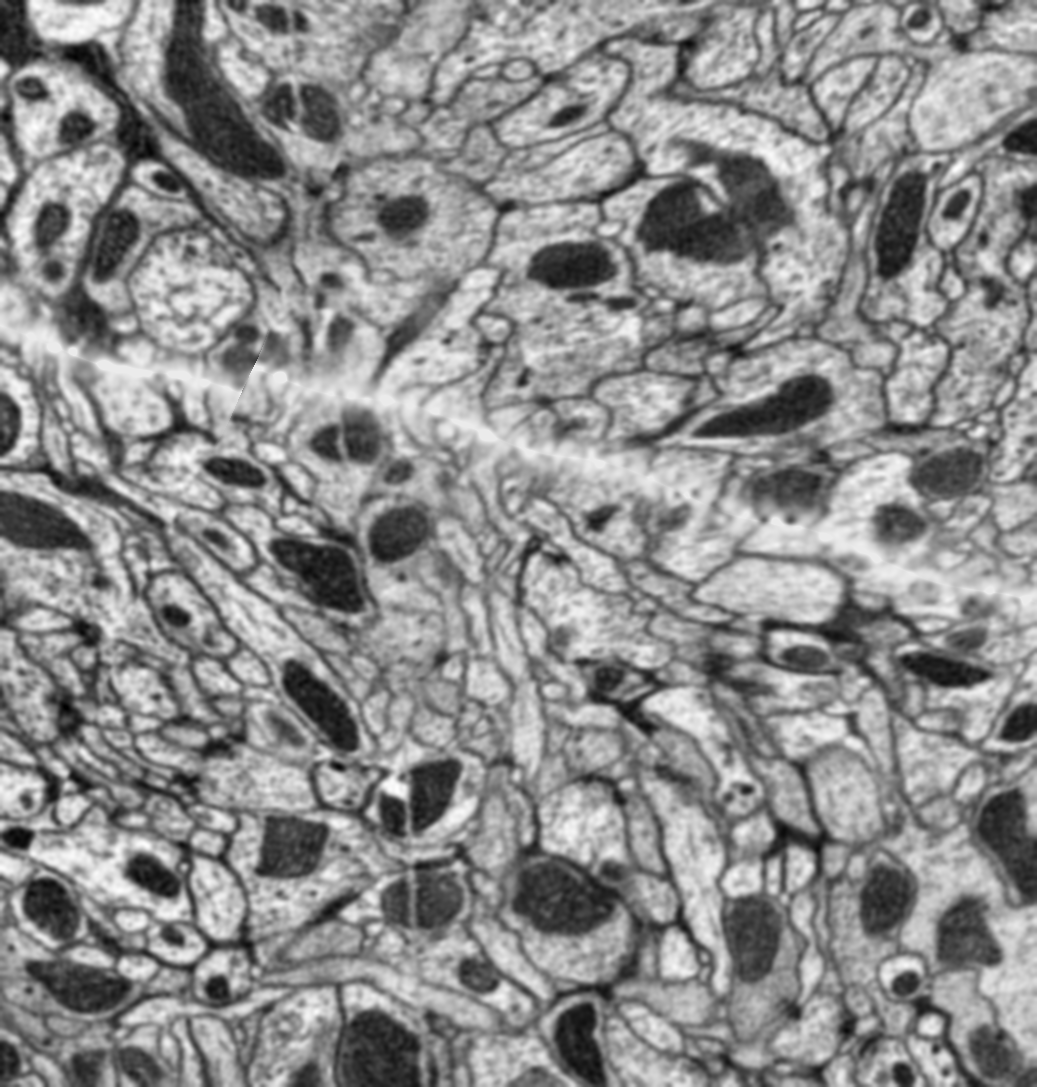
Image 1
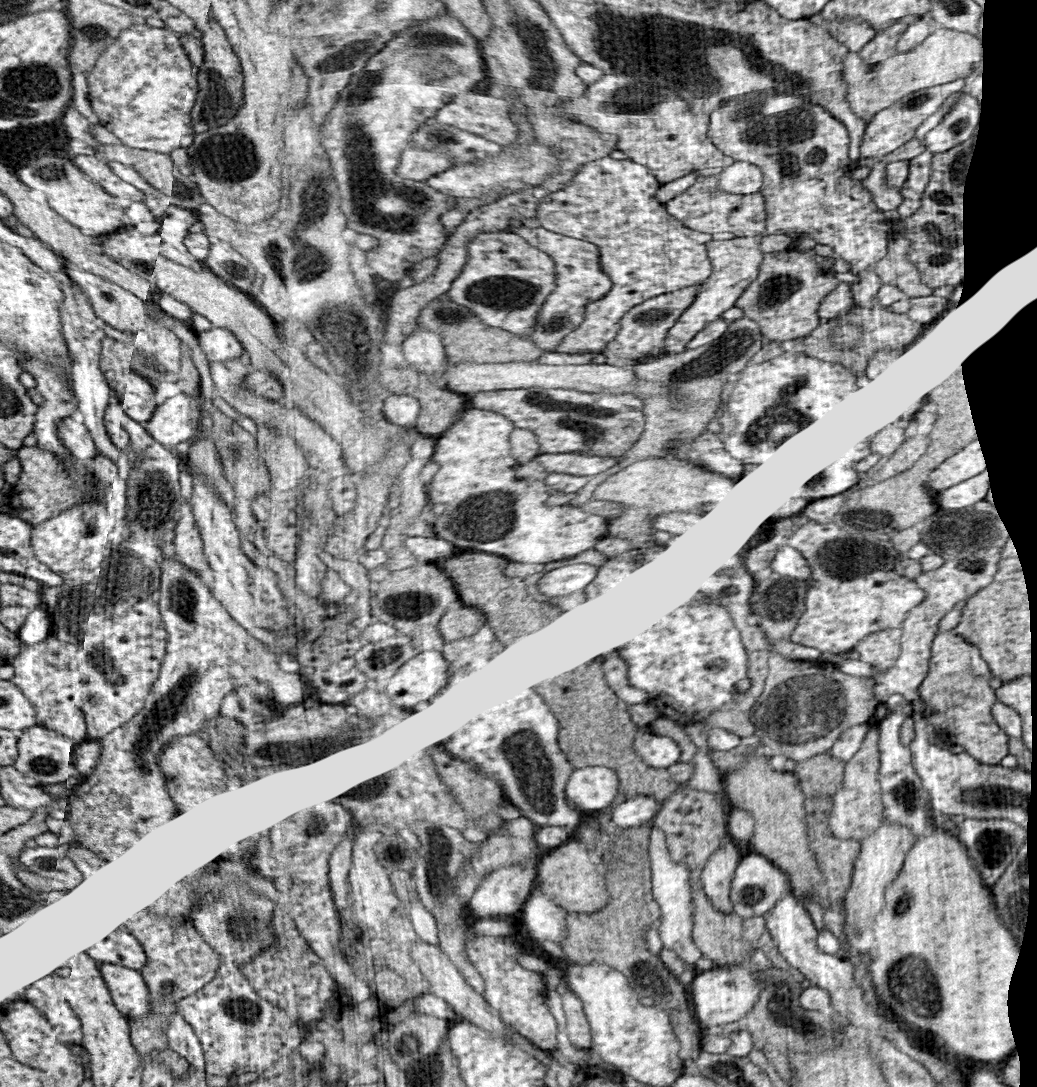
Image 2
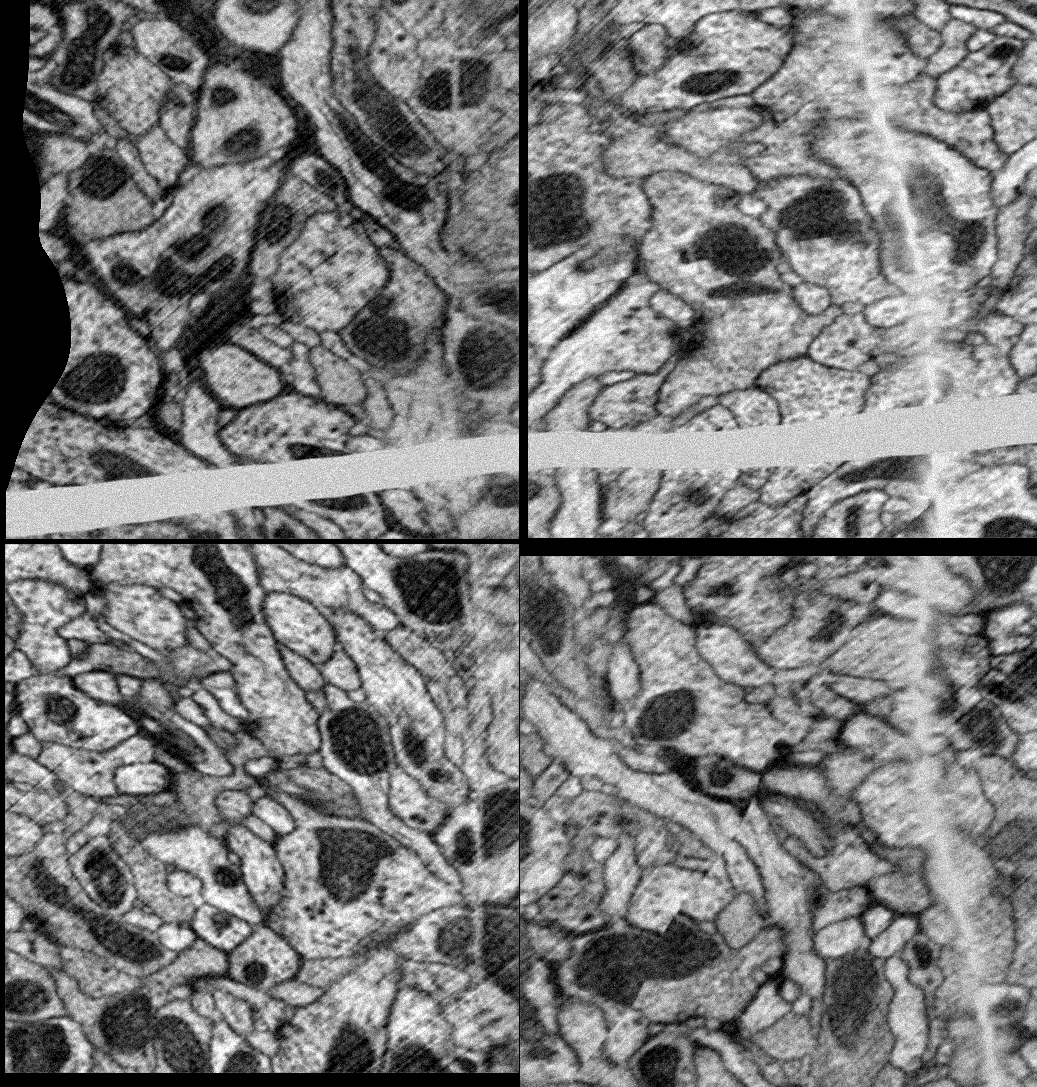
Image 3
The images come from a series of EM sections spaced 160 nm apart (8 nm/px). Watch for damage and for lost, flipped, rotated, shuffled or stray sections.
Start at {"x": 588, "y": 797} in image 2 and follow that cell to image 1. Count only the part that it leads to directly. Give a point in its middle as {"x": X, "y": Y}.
{"x": 749, "y": 878}

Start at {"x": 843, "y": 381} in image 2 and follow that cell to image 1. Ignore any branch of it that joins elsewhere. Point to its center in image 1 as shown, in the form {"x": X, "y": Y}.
{"x": 881, "y": 514}

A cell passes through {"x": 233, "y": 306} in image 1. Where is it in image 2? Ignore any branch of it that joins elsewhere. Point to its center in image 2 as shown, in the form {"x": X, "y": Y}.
{"x": 140, "y": 87}

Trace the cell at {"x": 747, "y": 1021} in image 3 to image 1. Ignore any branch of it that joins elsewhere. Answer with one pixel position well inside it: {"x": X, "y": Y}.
{"x": 679, "y": 957}

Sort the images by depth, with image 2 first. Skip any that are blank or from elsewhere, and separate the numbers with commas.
2, 3, 1

